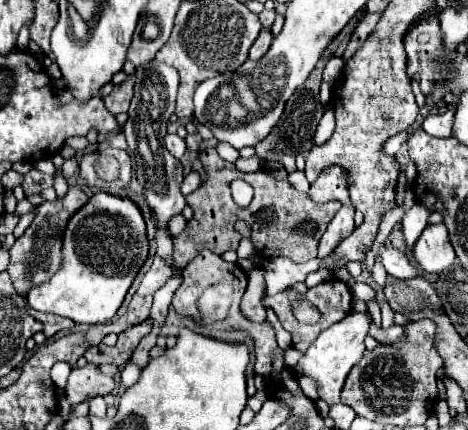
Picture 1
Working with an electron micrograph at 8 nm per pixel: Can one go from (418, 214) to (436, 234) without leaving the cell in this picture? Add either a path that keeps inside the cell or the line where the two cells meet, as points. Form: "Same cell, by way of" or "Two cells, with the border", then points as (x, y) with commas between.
Two cells, with the border (413, 249), (416, 240), (418, 240), (418, 238), (422, 235), (422, 232), (430, 225)

